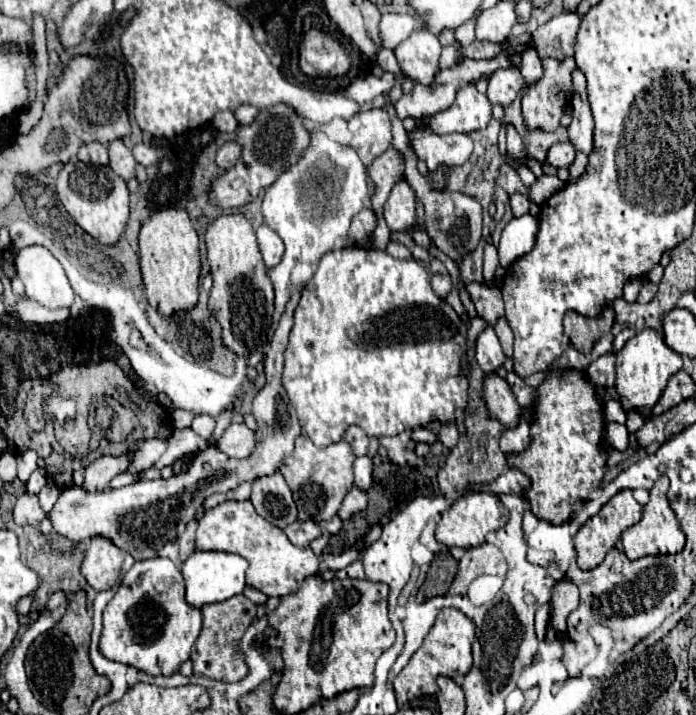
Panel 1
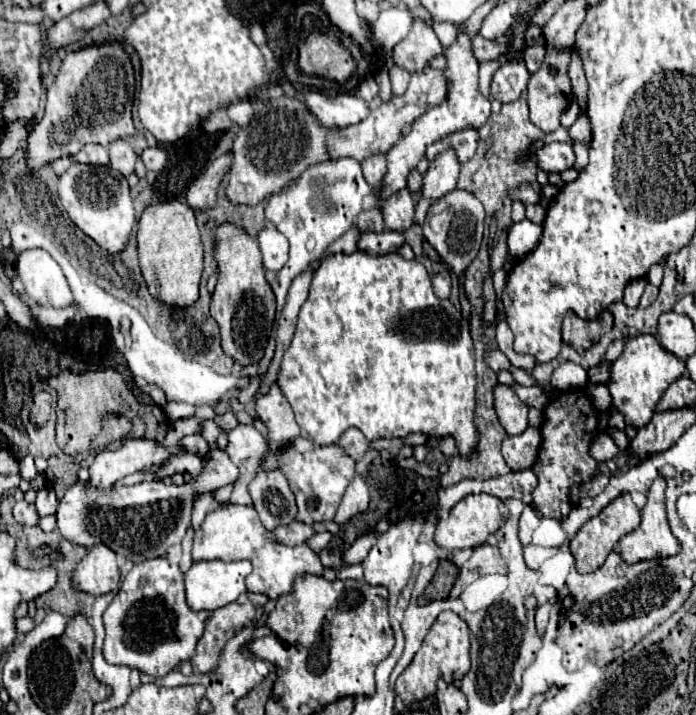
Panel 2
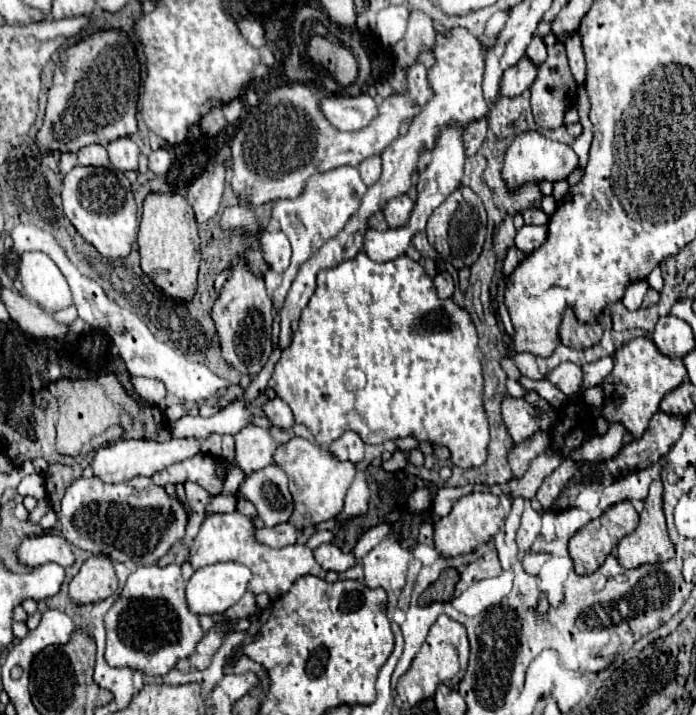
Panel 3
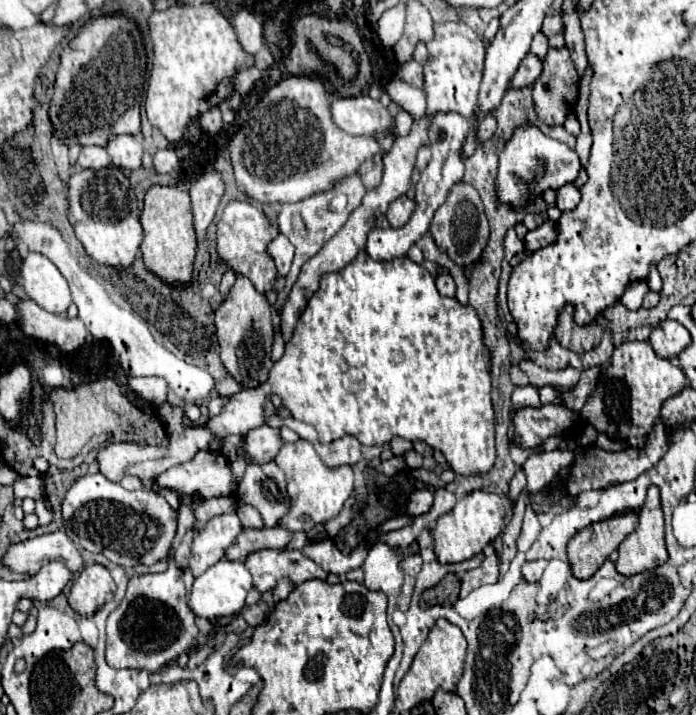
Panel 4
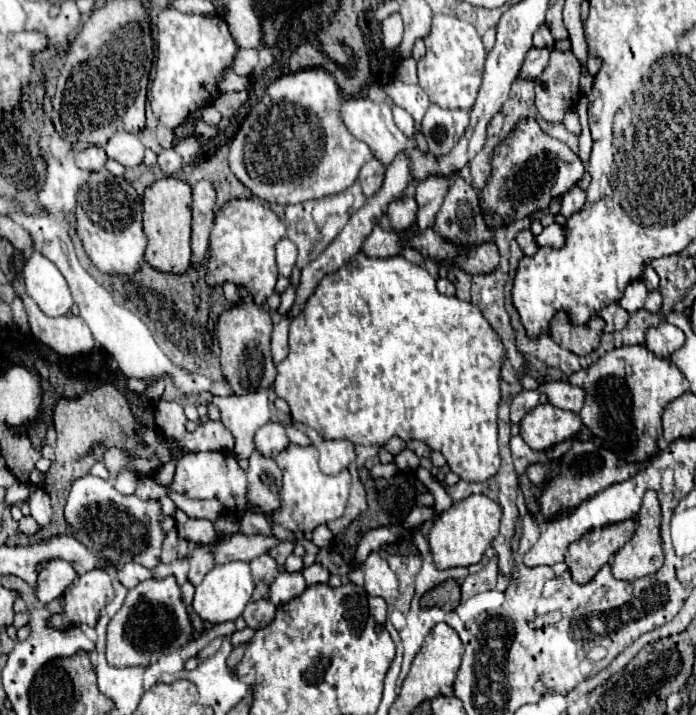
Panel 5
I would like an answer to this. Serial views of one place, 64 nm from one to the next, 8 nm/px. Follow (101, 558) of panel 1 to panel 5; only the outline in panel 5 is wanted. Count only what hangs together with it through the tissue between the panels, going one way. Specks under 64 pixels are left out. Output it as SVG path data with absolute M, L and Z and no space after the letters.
M94 568L78 580L64 592L64 606L60 614L54 614L50 624L56 628L68 628L72 624L88 624L94 626L100 610L112 602L114 588L112 578L106 570Z

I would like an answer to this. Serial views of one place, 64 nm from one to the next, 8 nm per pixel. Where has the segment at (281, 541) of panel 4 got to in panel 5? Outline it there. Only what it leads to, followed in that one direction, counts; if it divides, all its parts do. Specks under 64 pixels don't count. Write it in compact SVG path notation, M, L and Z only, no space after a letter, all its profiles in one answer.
M238 532L230 540L226 540L220 548L216 548L214 560L216 560L216 564L226 564L226 562L235 560L249 563L250 560L272 550L276 544L280 544L280 540L274 534L270 534L270 536L260 536L260 534L246 536L246 534Z

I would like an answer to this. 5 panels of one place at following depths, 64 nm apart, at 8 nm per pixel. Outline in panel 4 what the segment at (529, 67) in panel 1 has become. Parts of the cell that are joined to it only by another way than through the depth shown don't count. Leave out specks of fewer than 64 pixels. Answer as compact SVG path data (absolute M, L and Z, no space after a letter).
M542 32L534 36L530 52L532 52L532 54L536 54L540 60L544 60L544 58L546 58L546 52L548 52L548 38L546 38Z

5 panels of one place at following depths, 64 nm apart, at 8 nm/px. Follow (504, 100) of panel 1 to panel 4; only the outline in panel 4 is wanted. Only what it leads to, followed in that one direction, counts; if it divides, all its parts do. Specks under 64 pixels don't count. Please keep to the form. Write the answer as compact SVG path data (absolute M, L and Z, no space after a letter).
M528 54L528 56L520 62L520 66L518 66L516 74L512 76L510 86L512 86L512 88L532 86L532 84L534 84L534 80L540 76L540 72L542 72L542 60L540 60L538 56Z

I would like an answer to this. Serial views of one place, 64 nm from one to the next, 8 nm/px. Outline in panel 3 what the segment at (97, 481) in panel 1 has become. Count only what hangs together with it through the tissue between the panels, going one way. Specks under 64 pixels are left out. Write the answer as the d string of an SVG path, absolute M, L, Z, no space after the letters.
M184 438L184 440L168 440L168 442L154 442L154 440L120 440L112 446L104 446L96 452L96 458L92 462L94 476L98 476L104 484L118 484L126 482L134 476L148 476L152 478L154 472L164 470L166 466L192 458L200 452L200 440Z

